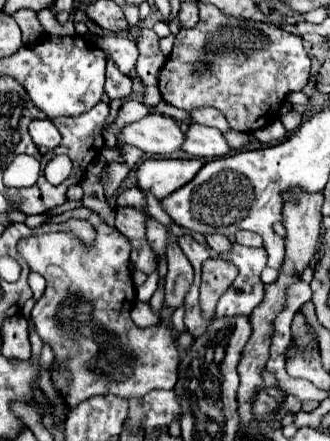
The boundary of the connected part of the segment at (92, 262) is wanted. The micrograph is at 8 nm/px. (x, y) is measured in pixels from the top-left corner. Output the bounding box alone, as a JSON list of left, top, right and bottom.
[18,207,180,409]

